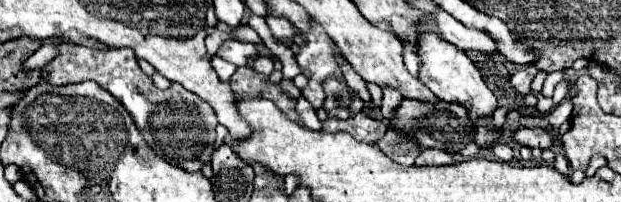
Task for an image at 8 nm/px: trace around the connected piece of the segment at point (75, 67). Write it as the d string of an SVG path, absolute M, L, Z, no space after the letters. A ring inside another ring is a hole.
M57 45L57 49L61 51L61 55L53 59L45 69L41 69L41 73L49 77L51 85L95 81L113 97L117 97L121 105L133 115L133 121L141 131L145 143L149 143L149 147L161 159L169 161L171 165L179 165L189 173L201 171L201 167L211 161L211 155L215 151L217 117L211 105L201 97L193 95L177 83L171 83L171 87L165 91L157 89L137 65L133 49L97 51L79 45Z

